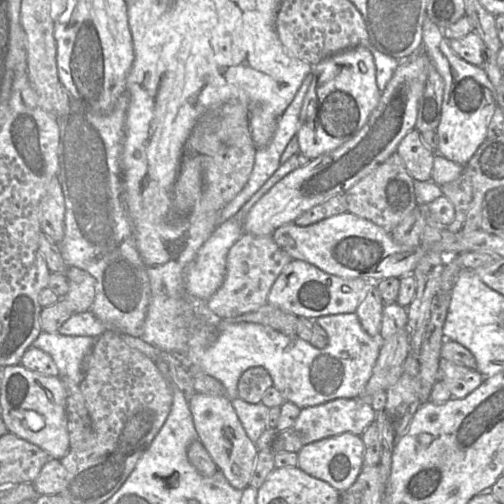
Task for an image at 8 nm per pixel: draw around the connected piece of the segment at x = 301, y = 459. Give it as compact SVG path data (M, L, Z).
M344 432L304 445L297 452L297 466L307 474L327 482L341 493L359 476L363 468L363 456L364 443L361 436Z

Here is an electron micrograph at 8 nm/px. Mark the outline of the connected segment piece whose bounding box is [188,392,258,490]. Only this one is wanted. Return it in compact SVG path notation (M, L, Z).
M195 392L188 404L198 439L208 451L218 470L236 489L244 490L250 483L257 457L255 443L247 436L231 400L224 395Z

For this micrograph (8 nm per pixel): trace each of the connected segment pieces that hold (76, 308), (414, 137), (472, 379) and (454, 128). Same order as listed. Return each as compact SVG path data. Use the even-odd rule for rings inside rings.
M67 266L65 275L69 290L59 299L65 299L73 314L88 311L94 300L95 279L87 271L75 266Z
M413 129L400 141L396 153L402 158L410 175L419 181L432 181L435 153L423 142L422 134Z
M441 358L440 379L447 385L452 398L462 399L479 387L484 377L477 370Z
M429 18L424 21L422 50L444 80L442 116L437 128L437 153L460 165L466 165L487 138L489 120L498 106L494 88L484 69L468 63L449 46L442 29Z

